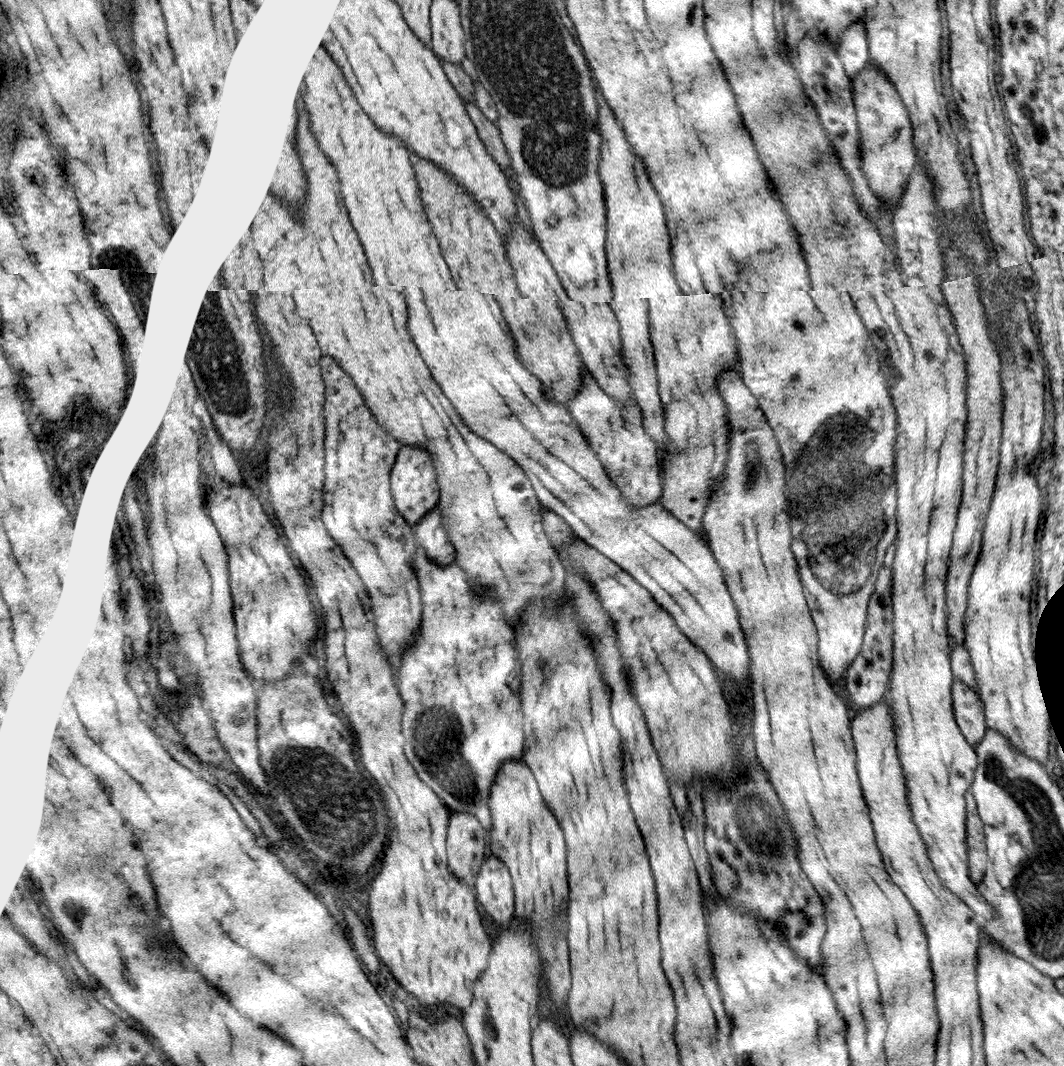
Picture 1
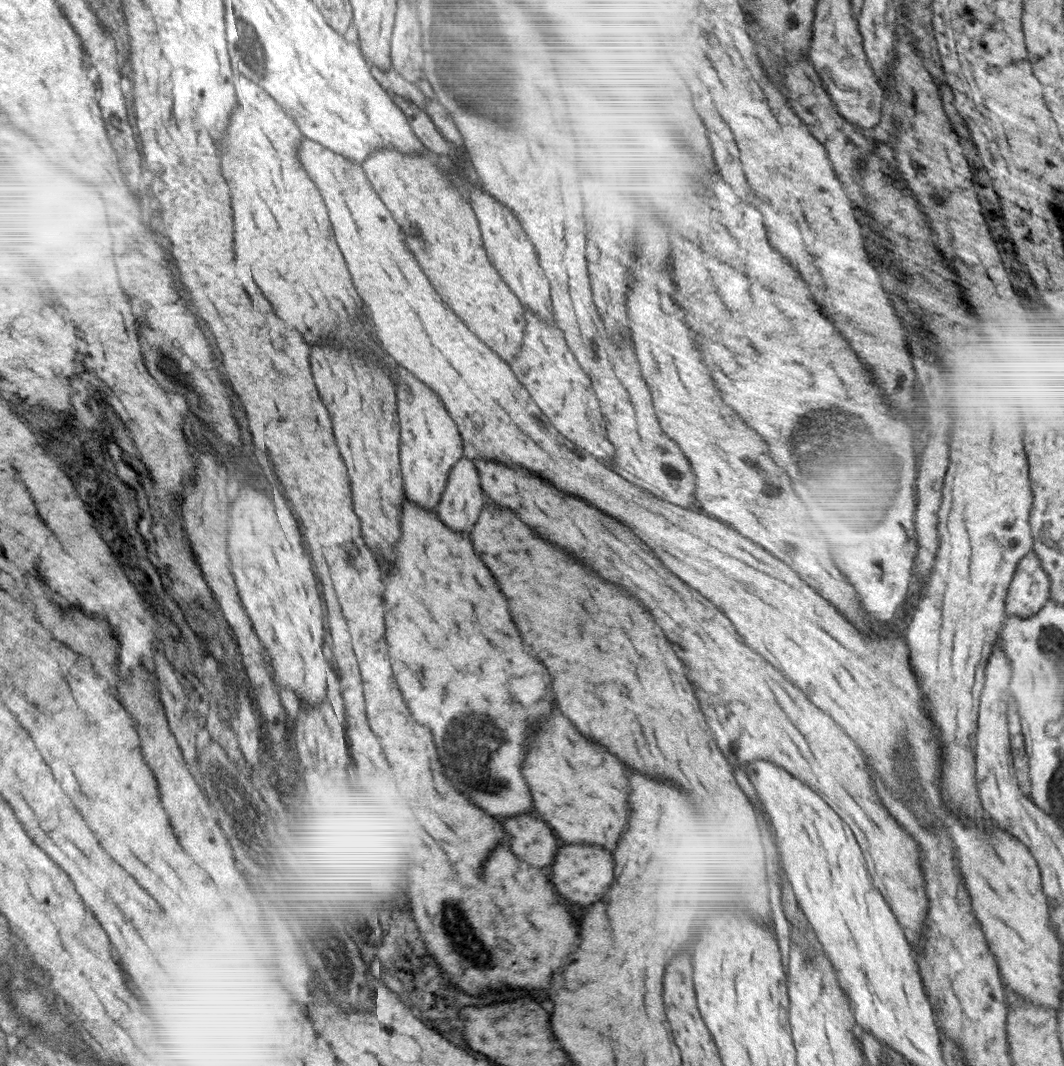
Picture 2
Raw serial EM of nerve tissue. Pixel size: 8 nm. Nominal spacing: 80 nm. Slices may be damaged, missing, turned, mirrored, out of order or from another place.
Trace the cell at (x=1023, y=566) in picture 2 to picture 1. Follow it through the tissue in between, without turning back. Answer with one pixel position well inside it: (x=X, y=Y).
(x=968, y=707)

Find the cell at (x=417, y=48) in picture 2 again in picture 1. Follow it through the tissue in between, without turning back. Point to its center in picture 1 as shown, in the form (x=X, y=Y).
(x=446, y=39)

